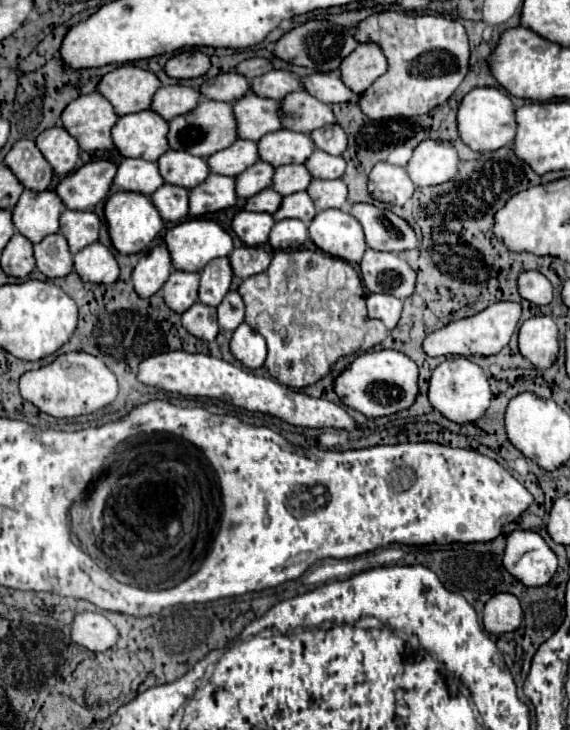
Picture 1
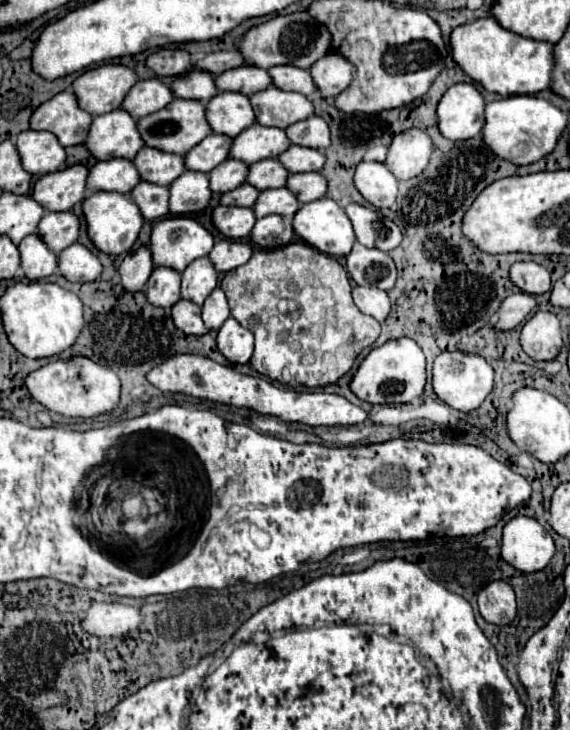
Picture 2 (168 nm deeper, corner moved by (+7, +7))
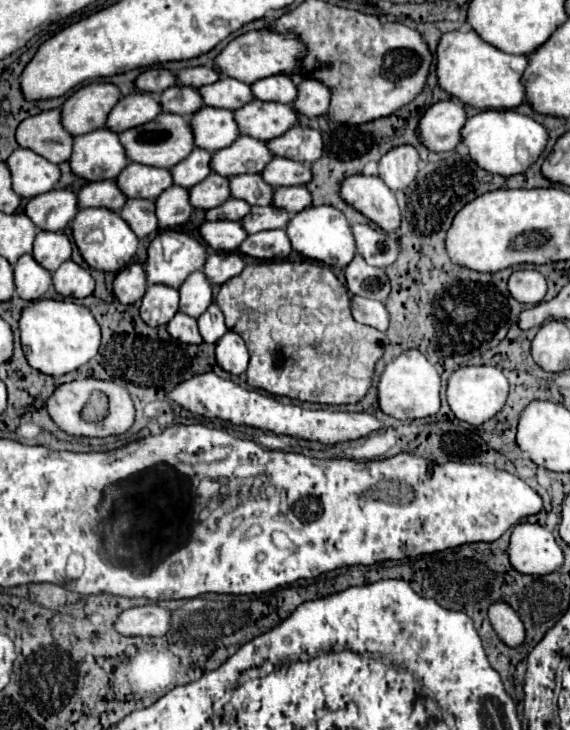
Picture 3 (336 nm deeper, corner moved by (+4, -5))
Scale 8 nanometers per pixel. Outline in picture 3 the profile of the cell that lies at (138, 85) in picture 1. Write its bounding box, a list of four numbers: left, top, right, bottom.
[62,82,122,136]

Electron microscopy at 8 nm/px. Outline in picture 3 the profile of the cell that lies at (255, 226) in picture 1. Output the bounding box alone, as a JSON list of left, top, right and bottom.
[200,220,248,252]

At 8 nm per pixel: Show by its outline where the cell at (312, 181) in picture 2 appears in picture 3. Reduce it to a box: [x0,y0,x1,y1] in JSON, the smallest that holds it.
[274,186,312,214]

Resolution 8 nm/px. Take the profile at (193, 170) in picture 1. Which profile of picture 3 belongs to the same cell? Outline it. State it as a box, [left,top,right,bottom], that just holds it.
[116,162,174,200]

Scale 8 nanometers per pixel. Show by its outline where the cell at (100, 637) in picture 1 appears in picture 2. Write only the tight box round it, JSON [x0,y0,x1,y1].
[83,602,141,638]

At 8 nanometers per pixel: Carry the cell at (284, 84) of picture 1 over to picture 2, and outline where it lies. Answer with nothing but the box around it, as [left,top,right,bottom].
[217,66,271,96]

